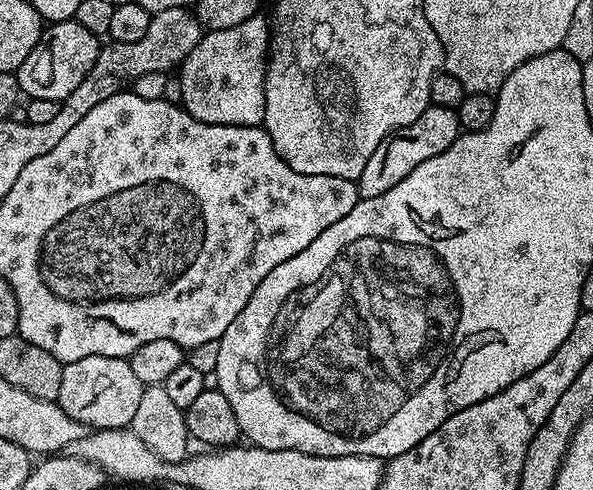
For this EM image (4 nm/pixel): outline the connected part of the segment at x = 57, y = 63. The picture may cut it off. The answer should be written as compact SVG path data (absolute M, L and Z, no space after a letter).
M74 19L44 26L42 37L19 66L17 78L20 92L27 99L67 99L69 93L85 81L89 69L93 69L100 46L100 36L89 33L85 25L76 23Z

